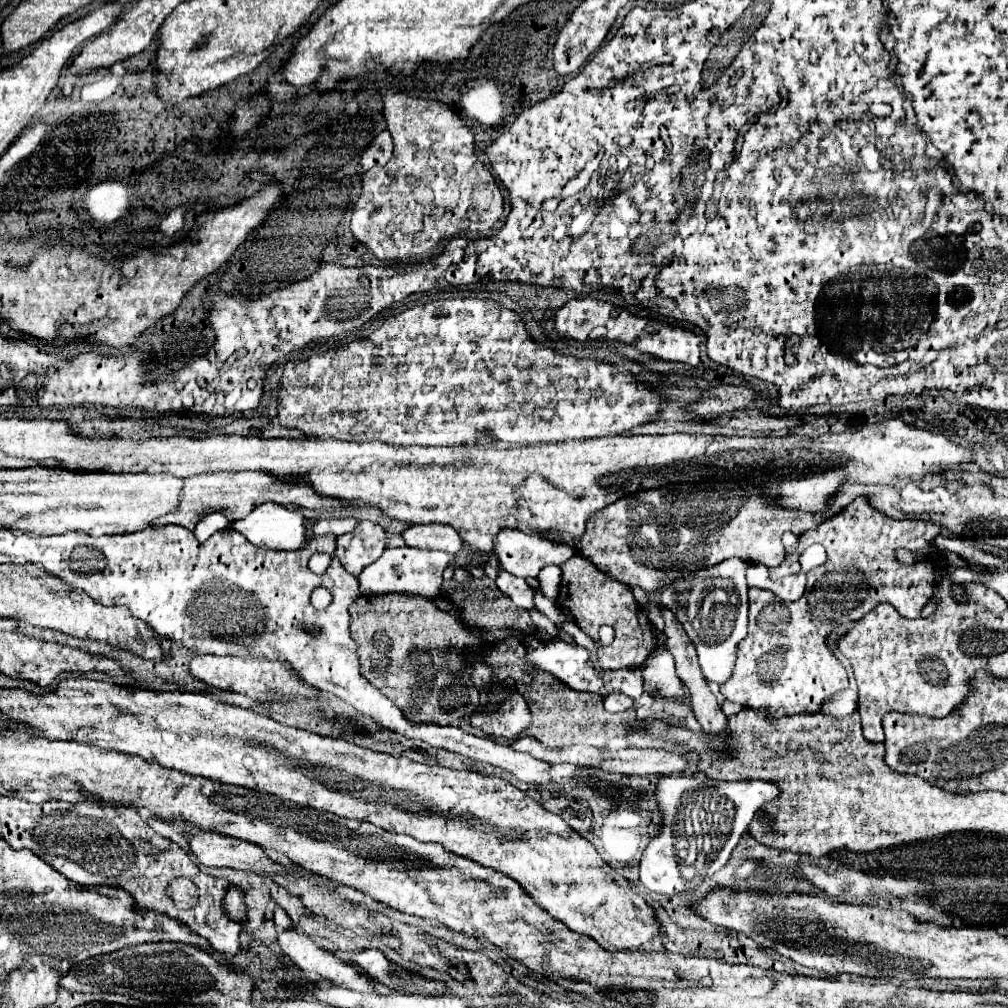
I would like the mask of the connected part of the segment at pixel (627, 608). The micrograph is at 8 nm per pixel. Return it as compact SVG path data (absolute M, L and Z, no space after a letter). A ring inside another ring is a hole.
M573 555L567 563L561 565L563 581L557 597L557 607L573 615L573 621L587 633L595 643L599 643L599 627L611 625L615 629L615 641L609 645L597 645L597 657L601 669L625 669L641 667L645 659L655 649L655 629L647 619L643 607L633 599L633 593L627 585L599 573L599 569L581 555Z

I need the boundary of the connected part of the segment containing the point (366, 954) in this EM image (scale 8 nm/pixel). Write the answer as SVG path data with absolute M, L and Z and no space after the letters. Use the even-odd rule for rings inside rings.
M367 949L367 951L361 951L361 953L353 953L351 959L375 981L383 983L383 979L387 979L385 975L391 975L391 963L377 949Z

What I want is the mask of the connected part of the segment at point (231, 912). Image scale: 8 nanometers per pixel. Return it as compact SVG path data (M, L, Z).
M231 887L225 895L225 911L233 921L245 923L245 907L243 907L243 893L235 887Z

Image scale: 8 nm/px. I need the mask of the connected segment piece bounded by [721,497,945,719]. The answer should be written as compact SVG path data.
M857 497L833 519L827 519L819 527L807 531L805 547L821 543L827 551L827 561L821 567L807 571L807 593L793 603L781 601L767 589L749 589L749 633L737 647L737 665L733 669L731 679L721 685L721 693L743 707L765 709L767 715L773 719L797 713L819 713L819 707L823 705L823 699L827 699L827 695L835 695L835 691L843 691L849 687L849 679L843 665L835 659L835 655L829 651L825 643L827 635L837 627L839 615L853 615L853 619L861 619L875 605L891 603L907 619L919 617L921 609L933 595L931 581L943 575L945 571L937 569L931 563L919 563L911 567L901 565L895 559L895 549L929 549L933 545L931 539L935 539L939 533L941 527L937 523L895 521L883 515L881 511L873 509L867 497Z

